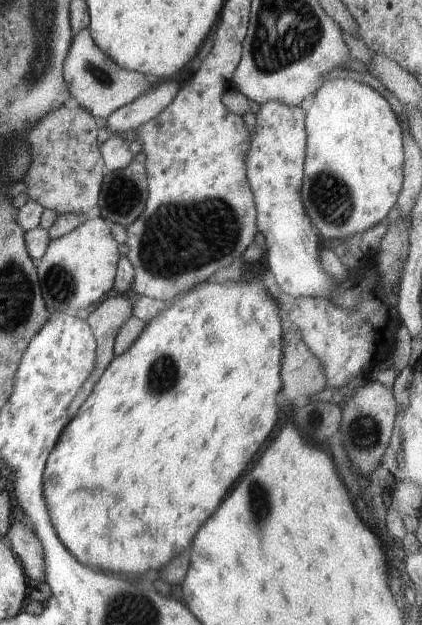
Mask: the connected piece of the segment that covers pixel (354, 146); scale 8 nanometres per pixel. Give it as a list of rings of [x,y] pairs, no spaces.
[[[333,79],[326,81],[315,91],[311,97],[312,104],[307,105],[305,128],[307,133],[307,150],[304,163],[304,178],[302,181],[301,197],[304,208],[307,210],[312,224],[318,229],[318,233],[325,239],[339,239],[344,237],[348,239],[356,233],[363,233],[365,230],[377,225],[383,218],[393,215],[393,205],[398,200],[402,185],[404,182],[404,151],[403,151],[403,135],[401,135],[401,126],[396,114],[391,109],[391,105],[387,99],[373,89],[369,85],[359,83],[348,79]]]

